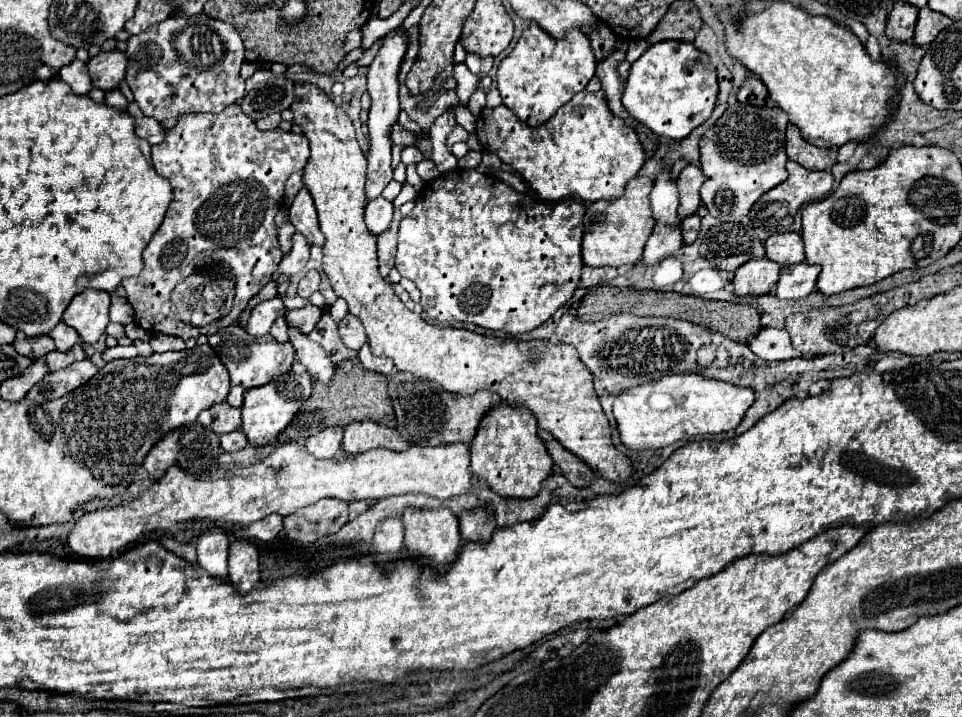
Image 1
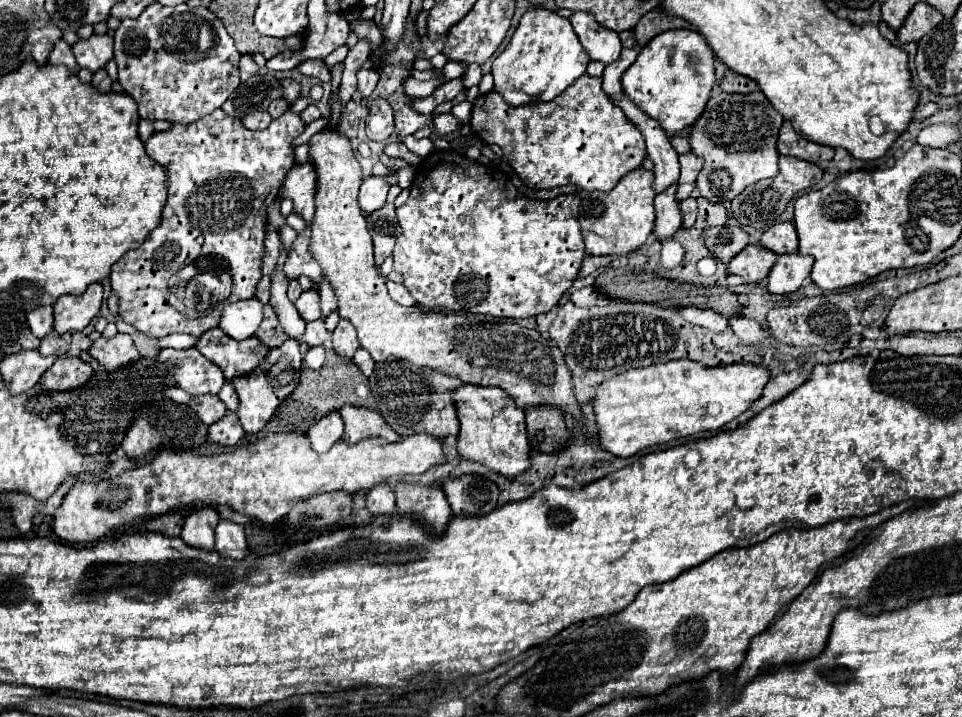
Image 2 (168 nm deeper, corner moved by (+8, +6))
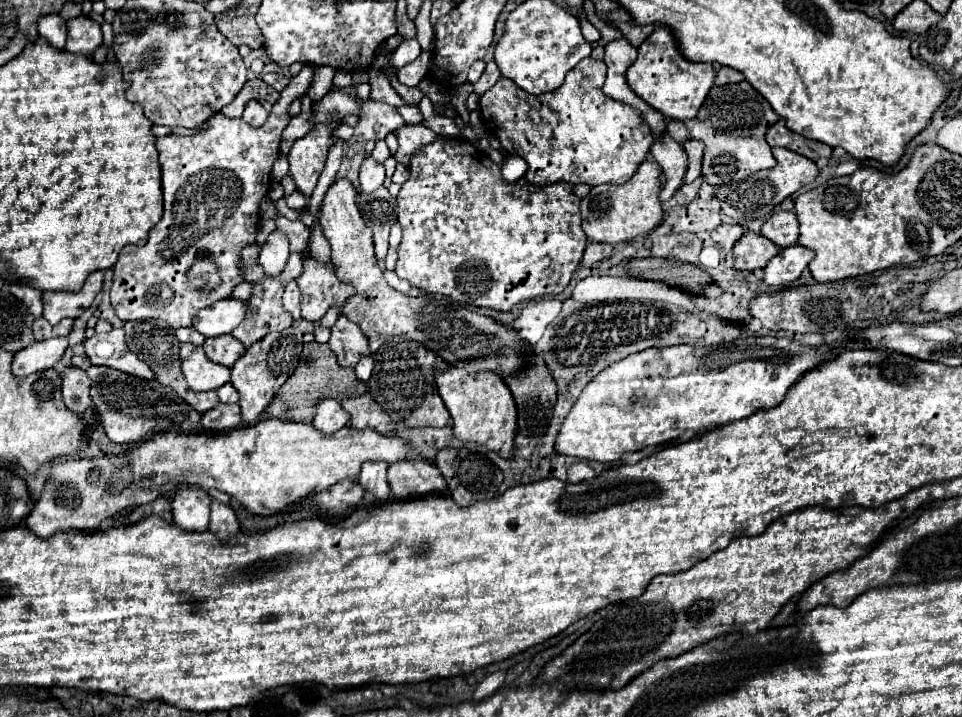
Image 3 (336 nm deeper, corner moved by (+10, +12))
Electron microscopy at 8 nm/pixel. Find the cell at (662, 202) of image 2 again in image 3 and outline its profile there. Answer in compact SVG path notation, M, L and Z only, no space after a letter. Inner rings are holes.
M668 134L664 136L664 142L654 142L650 152L652 152L654 160L662 166L662 170L666 174L666 184L660 192L660 202L666 202L682 186L682 178L686 174L688 160L686 160L682 144L672 140Z

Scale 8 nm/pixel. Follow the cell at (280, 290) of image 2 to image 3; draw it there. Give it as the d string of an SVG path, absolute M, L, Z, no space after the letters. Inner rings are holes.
M280 230L272 232L268 236L268 240L262 244L260 258L258 258L258 262L264 268L266 276L272 276L272 278L280 276L282 270L284 270L284 266L286 266L288 254L290 252L288 252L288 240L286 240L286 236Z

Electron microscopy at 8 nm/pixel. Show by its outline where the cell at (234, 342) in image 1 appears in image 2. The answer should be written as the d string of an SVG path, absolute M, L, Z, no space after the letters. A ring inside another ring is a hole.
M212 328L208 332L204 332L198 340L196 346L210 362L214 362L216 366L220 366L220 370L224 372L226 380L232 382L234 376L242 376L252 372L258 366L260 354L262 358L266 354L266 350L260 346L258 338L246 338L242 342L226 336L220 328Z

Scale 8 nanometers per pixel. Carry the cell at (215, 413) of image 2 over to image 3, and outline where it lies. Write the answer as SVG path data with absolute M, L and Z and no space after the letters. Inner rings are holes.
M126 322L124 324L124 332L126 332L126 342L128 348L138 354L140 360L148 362L148 366L152 366L152 370L158 374L158 380L166 386L170 386L172 390L176 390L180 394L180 398L184 398L184 402L188 402L190 406L194 406L198 412L208 412L212 410L212 406L218 404L218 394L214 390L208 392L194 392L186 386L182 370L180 370L180 356L178 356L178 346L180 342L176 340L176 336L172 334L172 330L164 324L154 324L154 322Z

